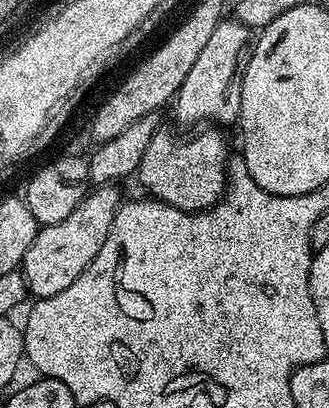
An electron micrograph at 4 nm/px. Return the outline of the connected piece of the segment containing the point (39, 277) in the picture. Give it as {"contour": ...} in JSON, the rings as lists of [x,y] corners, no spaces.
{"contour":[[[116,185],[97,186],[89,190],[78,209],[74,209],[74,213],[66,217],[66,221],[37,230],[34,245],[26,249],[26,257],[22,264],[28,290],[36,299],[54,297],[62,293],[62,289],[74,285],[74,281],[90,265],[90,261],[94,261],[98,249],[102,249],[102,241],[106,241],[114,225],[116,210],[122,202],[120,189]]]}

